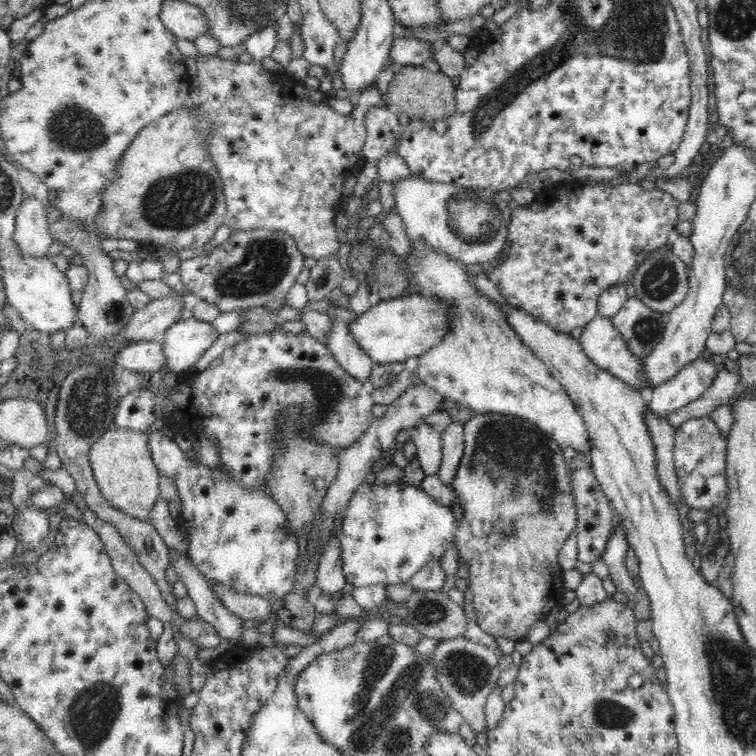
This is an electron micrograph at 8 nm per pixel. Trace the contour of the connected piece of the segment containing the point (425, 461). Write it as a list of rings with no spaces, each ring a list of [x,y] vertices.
[[[416,425],[410,430],[418,460],[425,474],[438,474],[442,466],[442,435],[432,425]]]

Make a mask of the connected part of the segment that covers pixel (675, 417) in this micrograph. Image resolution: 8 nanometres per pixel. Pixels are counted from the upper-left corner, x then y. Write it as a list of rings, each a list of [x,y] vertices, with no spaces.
[[[729,367],[718,372],[716,380],[708,390],[692,402],[682,405],[682,408],[673,412],[667,421],[675,427],[682,426],[684,423],[708,417],[718,406],[730,402],[734,397],[739,385],[739,373],[736,368]]]

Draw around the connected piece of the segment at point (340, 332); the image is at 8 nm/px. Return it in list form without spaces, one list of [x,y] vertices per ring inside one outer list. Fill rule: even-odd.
[[[333,319],[331,322],[333,325],[326,338],[325,346],[350,376],[368,385],[368,377],[375,362],[356,343],[346,322]]]

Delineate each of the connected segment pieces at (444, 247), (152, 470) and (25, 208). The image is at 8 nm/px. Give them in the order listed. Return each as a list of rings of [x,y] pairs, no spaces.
[[[413,173],[408,179],[400,178],[392,184],[395,189],[395,211],[401,216],[407,238],[411,242],[425,242],[434,250],[439,250],[450,258],[459,260],[464,267],[468,264],[490,264],[498,258],[500,250],[506,244],[508,226],[510,226],[510,218],[512,218],[509,204],[500,200],[498,193],[446,184],[445,182],[428,182]]]
[[[113,426],[92,445],[90,466],[104,498],[122,512],[140,520],[149,518],[150,511],[160,498],[158,467],[148,447],[149,433]]]
[[[26,196],[15,220],[13,239],[23,256],[48,256],[52,235],[49,231],[48,206],[35,197]]]

